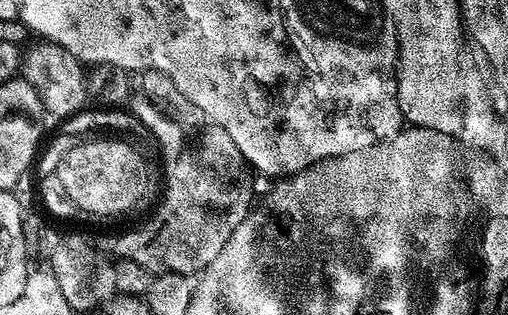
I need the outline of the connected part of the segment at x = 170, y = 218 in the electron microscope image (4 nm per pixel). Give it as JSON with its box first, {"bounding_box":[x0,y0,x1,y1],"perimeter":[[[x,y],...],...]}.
{"bounding_box":[113,126,253,274],"perimeter":[[[208,126],[197,136],[200,137],[185,146],[174,163],[167,165],[164,197],[156,213],[141,228],[124,232],[113,242],[113,257],[138,262],[153,274],[199,274],[218,256],[242,218],[252,211],[253,173],[230,134],[224,128]]]}

